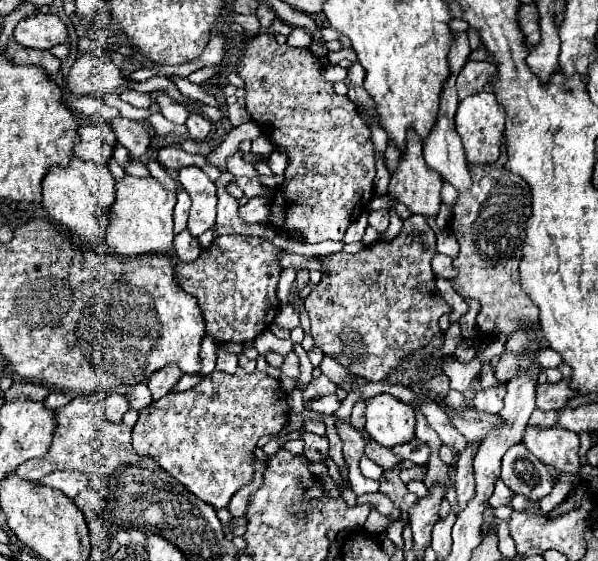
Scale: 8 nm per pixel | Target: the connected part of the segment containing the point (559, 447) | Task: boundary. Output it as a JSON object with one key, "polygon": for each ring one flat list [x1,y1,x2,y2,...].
{"polygon":[[526,427,522,443,548,467,570,473,580,471,578,463,580,437,574,431,566,431,562,427,552,427,552,429]]}

